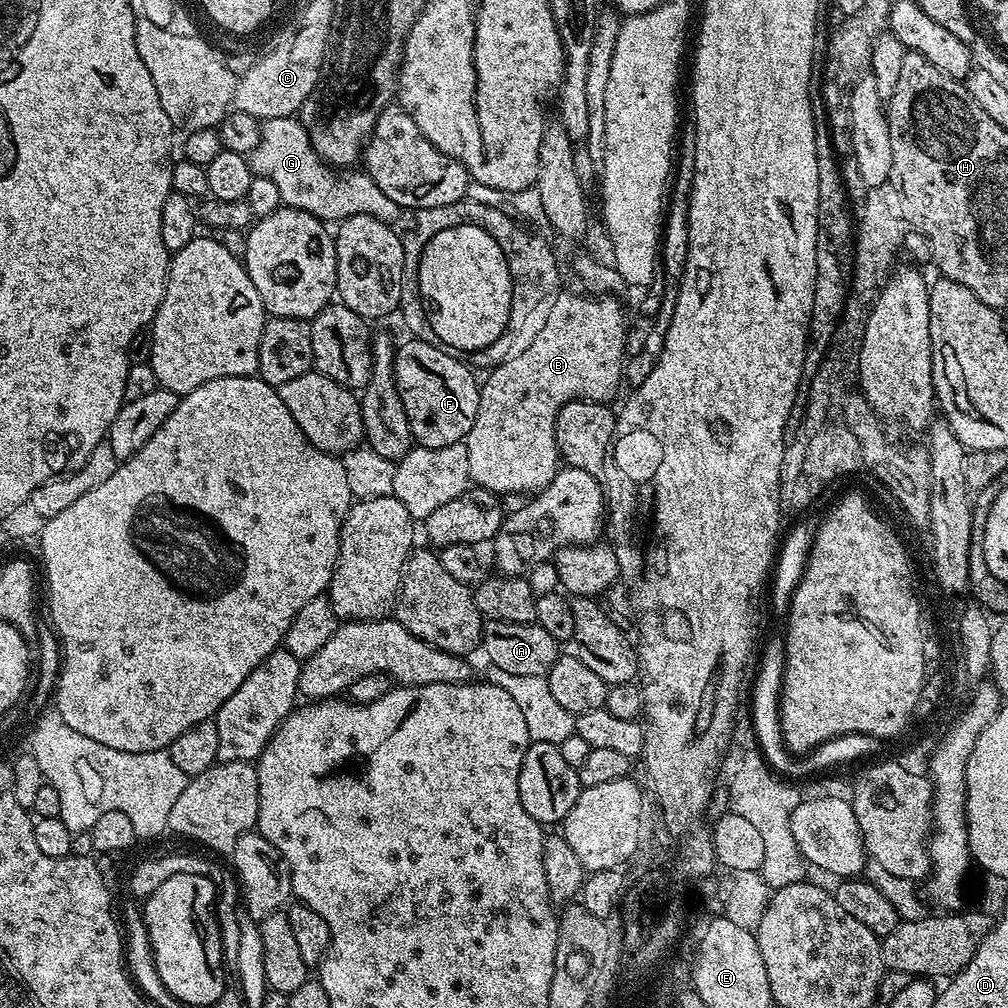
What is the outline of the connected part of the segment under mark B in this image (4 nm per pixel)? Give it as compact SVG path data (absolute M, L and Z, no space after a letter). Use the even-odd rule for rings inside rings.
M568 290L561 291L560 296L554 302L554 306L546 318L546 326L543 326L542 330L538 331L538 336L534 338L530 346L527 346L526 350L514 358L510 358L504 364L493 367L485 375L489 375L485 380L483 377L480 384L478 414L474 418L474 426L468 431L467 436L462 441L466 446L466 458L470 458L470 481L475 487L485 488L504 498L514 495L515 492L528 492L527 494L541 492L556 477L558 471L558 453L556 451L556 419L558 418L558 410L562 410L562 406L569 404L571 400L611 401L611 396L619 390L620 386L622 387L626 353L624 354L624 316L620 313L620 308L622 309L621 301L613 298L611 295L601 295L599 298L591 294L579 295L575 296L574 293L568 292Z

